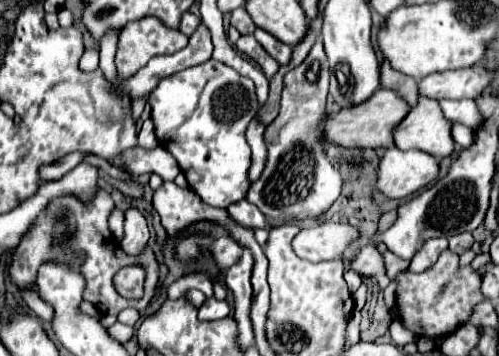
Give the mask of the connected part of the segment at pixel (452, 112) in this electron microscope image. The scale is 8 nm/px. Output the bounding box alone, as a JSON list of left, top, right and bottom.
[440,100,478,130]

